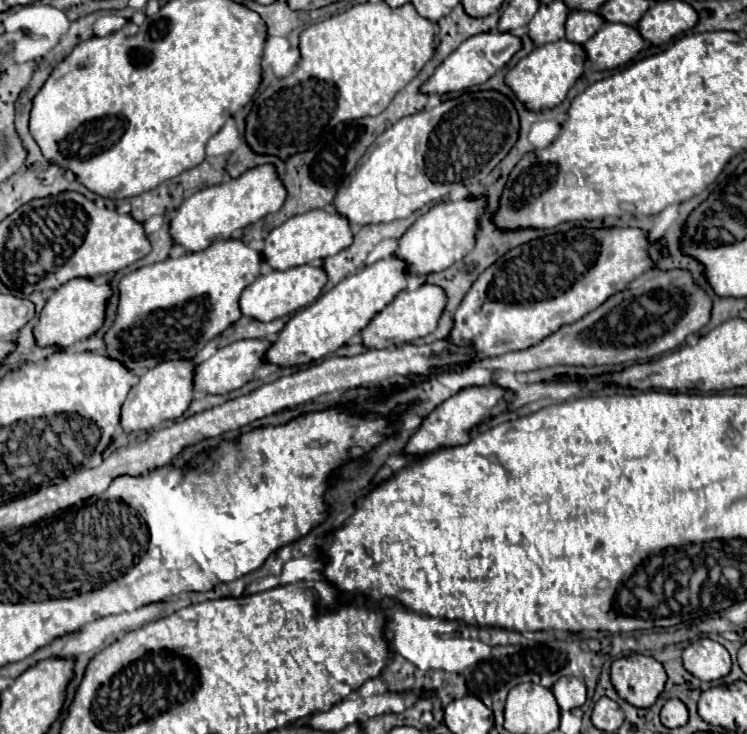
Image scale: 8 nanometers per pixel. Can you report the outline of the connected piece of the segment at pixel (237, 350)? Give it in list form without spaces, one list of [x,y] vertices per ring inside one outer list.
[[[240,340],[224,348],[218,348],[218,352],[212,358],[200,362],[194,368],[194,390],[206,394],[228,394],[230,390],[244,386],[248,380],[252,380],[252,372],[256,372],[264,364],[262,354],[268,350],[268,346],[270,342],[266,340]]]

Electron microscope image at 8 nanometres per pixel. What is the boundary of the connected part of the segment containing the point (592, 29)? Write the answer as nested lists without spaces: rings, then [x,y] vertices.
[[[570,12],[566,20],[566,40],[574,44],[584,44],[588,38],[592,38],[600,28],[604,20],[598,12]]]

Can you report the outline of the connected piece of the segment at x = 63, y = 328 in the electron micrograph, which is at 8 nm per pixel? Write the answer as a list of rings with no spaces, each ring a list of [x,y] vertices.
[[[76,278],[66,284],[62,284],[44,304],[38,324],[32,328],[34,340],[40,348],[48,346],[58,346],[58,348],[68,348],[88,336],[92,336],[102,324],[104,324],[104,312],[106,312],[106,302],[110,298],[112,290],[108,284],[96,284],[92,280]]]

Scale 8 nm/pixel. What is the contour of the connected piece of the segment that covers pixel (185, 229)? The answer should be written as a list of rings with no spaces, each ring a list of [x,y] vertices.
[[[256,166],[236,180],[228,180],[218,186],[210,186],[186,198],[176,216],[170,220],[170,236],[174,244],[182,246],[186,252],[200,252],[216,240],[230,238],[232,232],[254,224],[268,212],[278,212],[284,204],[284,186],[276,180],[274,166]]]

